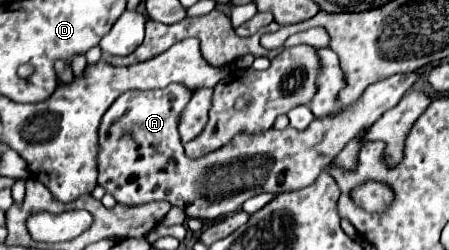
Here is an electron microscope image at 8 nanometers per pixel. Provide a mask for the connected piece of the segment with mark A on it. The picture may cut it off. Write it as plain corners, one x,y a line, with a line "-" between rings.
421,71
393,75
365,89
361,99
337,117
315,119
305,131
287,127
285,131
269,129
261,137
235,137
225,145
227,149
217,149
217,153
209,153
209,157
201,157
199,161
185,157
177,133
177,117
189,103
191,91
177,83
155,91
133,89
117,97
101,119
97,183
119,203
141,205
163,199
181,207
187,217
201,221
227,217
239,211
247,199
263,191
281,193
311,185
349,139
373,125
381,113
393,109
421,77

